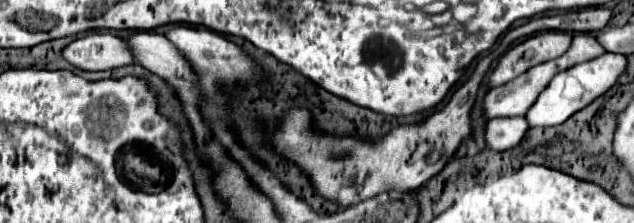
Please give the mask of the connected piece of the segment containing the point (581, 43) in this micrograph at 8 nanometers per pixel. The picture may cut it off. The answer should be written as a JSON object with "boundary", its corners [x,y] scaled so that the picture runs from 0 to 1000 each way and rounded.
{"boundary":[[[909,152],[902,170],[899,215],[877,269],[893,269],[893,305],[899,305],[921,269],[934,269],[934,260],[946,251],[950,233],[953,233],[953,215],[940,188],[940,170],[934,152]]]}

